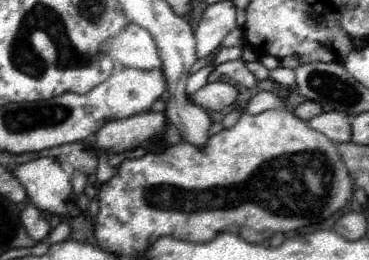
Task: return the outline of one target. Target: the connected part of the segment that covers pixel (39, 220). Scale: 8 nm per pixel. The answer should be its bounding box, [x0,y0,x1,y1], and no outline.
[20,203,48,241]

